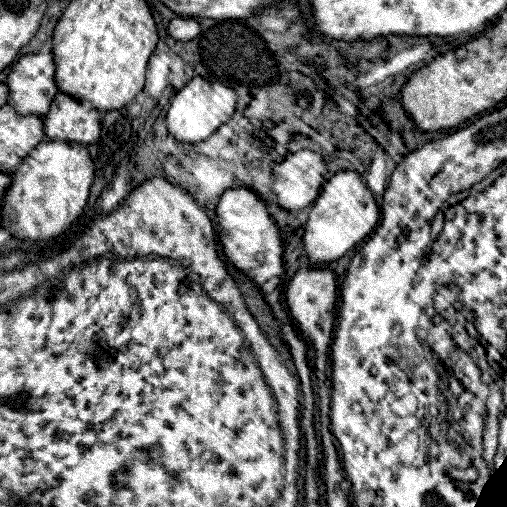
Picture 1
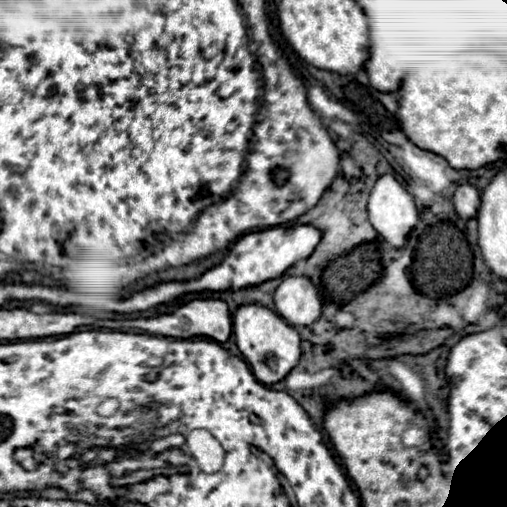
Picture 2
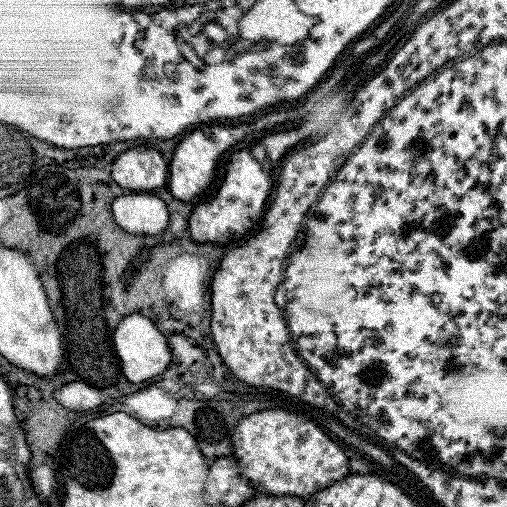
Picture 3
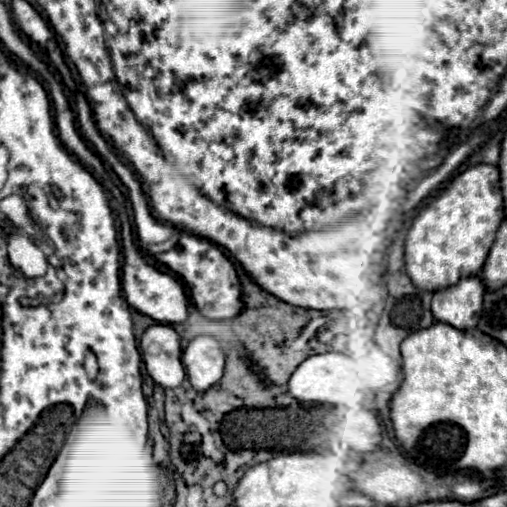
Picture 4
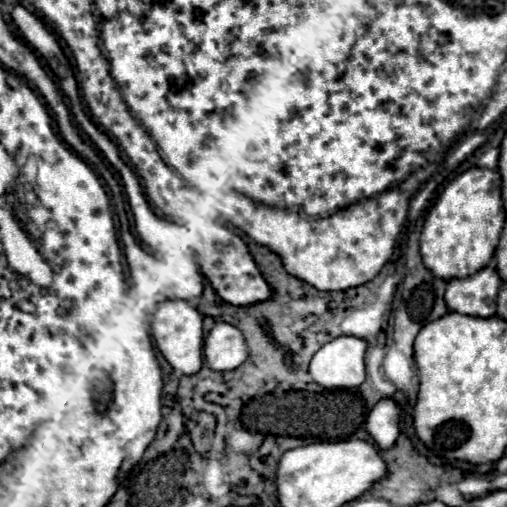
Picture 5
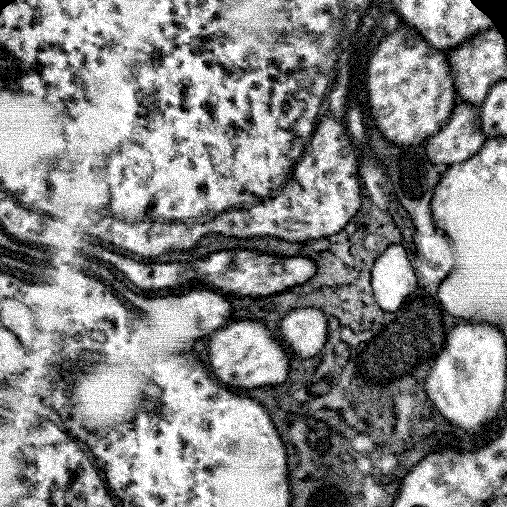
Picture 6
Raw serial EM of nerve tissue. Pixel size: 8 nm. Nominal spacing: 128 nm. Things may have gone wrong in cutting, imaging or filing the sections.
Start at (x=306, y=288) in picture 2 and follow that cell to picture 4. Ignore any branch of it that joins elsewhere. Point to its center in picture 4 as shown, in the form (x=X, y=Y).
(x=203, y=359)

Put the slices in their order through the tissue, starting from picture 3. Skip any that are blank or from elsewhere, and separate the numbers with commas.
3, 4, 5, 6, 1, 2

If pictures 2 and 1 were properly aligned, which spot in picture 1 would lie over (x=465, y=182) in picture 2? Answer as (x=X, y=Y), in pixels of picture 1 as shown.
(x=162, y=31)

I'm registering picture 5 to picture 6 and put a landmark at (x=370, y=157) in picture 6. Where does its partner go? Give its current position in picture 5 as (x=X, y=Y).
(x=407, y=249)

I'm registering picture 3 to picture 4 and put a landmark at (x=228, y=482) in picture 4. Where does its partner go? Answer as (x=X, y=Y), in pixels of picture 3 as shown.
(x=28, y=266)

